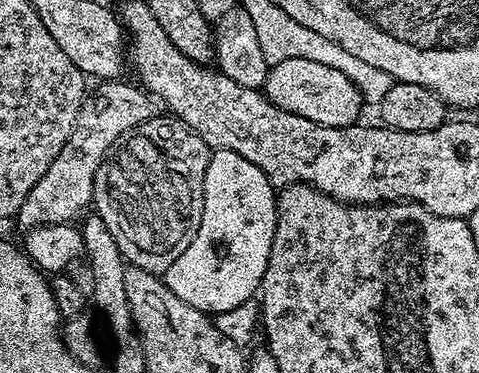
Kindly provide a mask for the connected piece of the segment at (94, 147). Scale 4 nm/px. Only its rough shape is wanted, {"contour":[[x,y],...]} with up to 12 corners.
{"contour":[[100,81],[45,176],[23,228],[74,223],[116,143],[160,117],[134,81]]}

